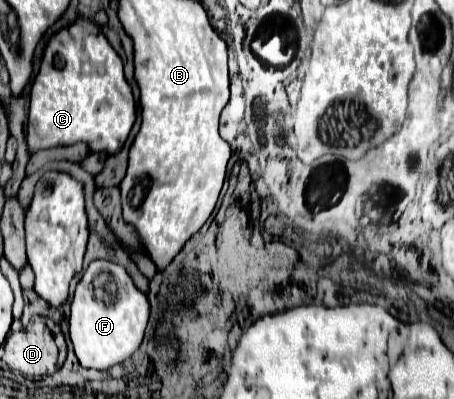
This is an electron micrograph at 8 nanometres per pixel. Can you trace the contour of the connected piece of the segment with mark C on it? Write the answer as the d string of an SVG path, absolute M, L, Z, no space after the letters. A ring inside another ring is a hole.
M79 19L75 25L55 33L43 53L41 69L31 87L31 107L29 107L29 125L27 125L27 145L35 153L39 149L49 149L57 145L87 143L93 153L117 153L129 137L129 131L135 123L137 107L131 85L123 73L123 61L109 45L107 37L99 27L89 19Z

